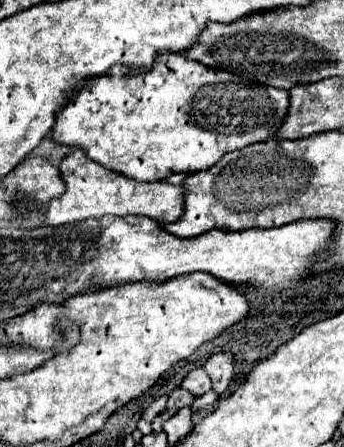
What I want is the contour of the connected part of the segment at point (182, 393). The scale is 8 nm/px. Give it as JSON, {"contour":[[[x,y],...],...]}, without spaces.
{"contour":[[[175,389],[175,391],[171,393],[169,401],[167,401],[167,407],[153,419],[153,431],[161,431],[161,427],[163,427],[163,423],[165,423],[167,419],[171,419],[179,409],[191,407],[191,403],[193,403],[195,399],[197,399],[197,397],[195,397],[193,393],[187,393],[185,389]]]}

